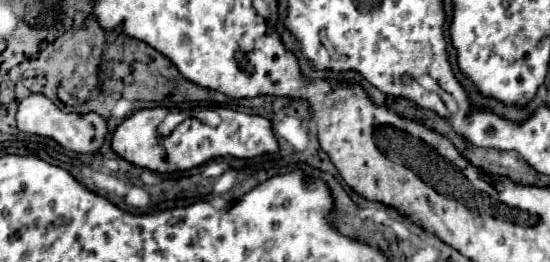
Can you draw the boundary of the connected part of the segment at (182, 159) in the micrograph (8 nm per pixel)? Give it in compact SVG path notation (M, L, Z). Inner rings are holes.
M146 108L130 114L116 130L112 138L112 150L124 158L126 162L138 166L138 168L148 168L154 172L172 172L172 170L190 170L196 166L202 166L214 158L256 158L262 154L276 154L280 152L280 144L274 136L272 122L264 116L250 116L238 110L230 108L218 108L222 116L222 124L218 128L210 128L208 124L196 120L196 118L186 118L182 124L174 128L174 134L168 138L158 136L158 126L166 118L168 108Z

